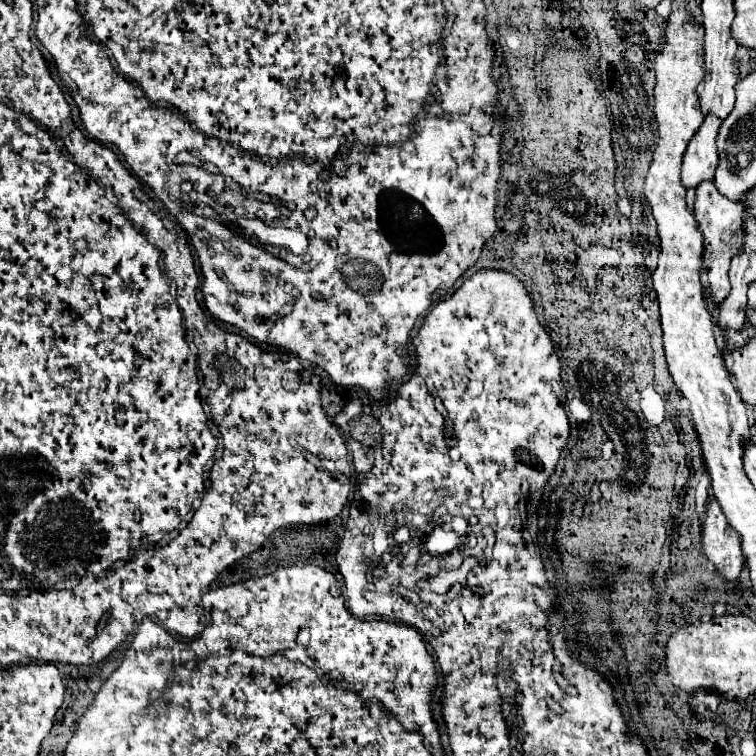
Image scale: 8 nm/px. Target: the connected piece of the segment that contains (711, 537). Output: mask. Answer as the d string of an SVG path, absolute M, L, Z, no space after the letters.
M709 497L705 521L701 527L701 543L705 549L705 555L717 571L725 575L725 579L735 579L743 569L743 549L739 545L739 533L727 525L727 519L723 517L719 503L715 497Z

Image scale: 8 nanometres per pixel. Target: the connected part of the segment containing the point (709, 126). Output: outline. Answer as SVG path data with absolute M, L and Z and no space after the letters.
M707 113L703 125L689 141L681 171L681 179L687 189L699 185L701 181L713 179L715 165L719 165L717 161L719 153L715 149L715 137L719 133L719 125L721 125L719 117L715 117L715 113Z

